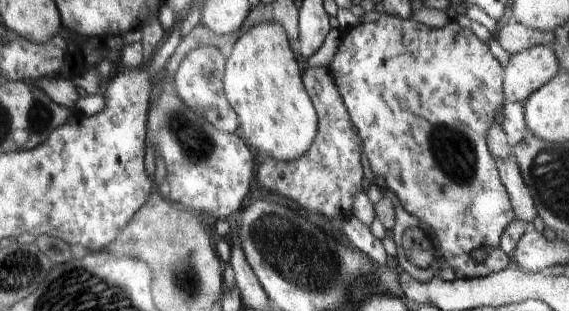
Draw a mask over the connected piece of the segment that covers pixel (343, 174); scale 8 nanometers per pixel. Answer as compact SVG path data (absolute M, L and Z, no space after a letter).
M327 67L307 68L307 71L303 72L303 85L318 117L313 143L300 158L293 161L267 157L257 169L257 177L261 187L275 191L289 201L295 201L305 211L323 215L331 221L343 221L352 216L355 196L362 191L363 151L360 136Z

